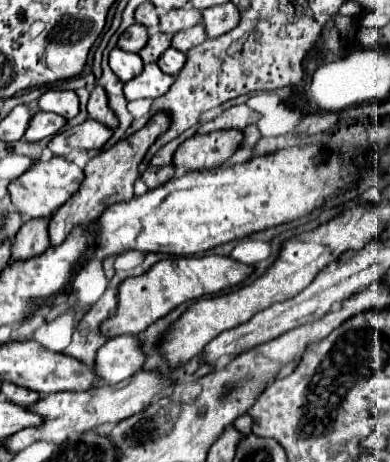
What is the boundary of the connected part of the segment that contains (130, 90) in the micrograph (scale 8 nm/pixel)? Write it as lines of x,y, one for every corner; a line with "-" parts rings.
156,63
144,65
144,71
138,77
124,83
124,95
126,95
128,101
142,99
142,97
156,99
170,89
172,81
174,81
174,77
162,73

